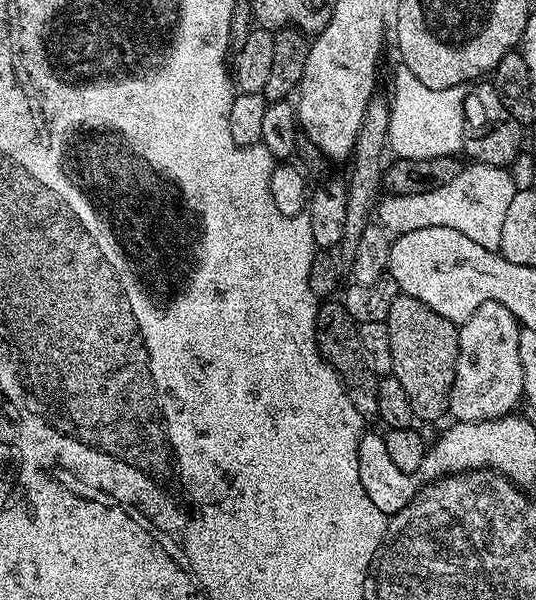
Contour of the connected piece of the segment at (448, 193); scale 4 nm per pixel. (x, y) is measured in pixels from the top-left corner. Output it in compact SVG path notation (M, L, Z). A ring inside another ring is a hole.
M469 164L451 184L443 184L443 188L418 194L389 194L376 204L376 221L393 236L415 232L415 228L455 228L455 232L463 232L463 236L475 240L475 244L492 250L495 246L493 174L494 167Z

